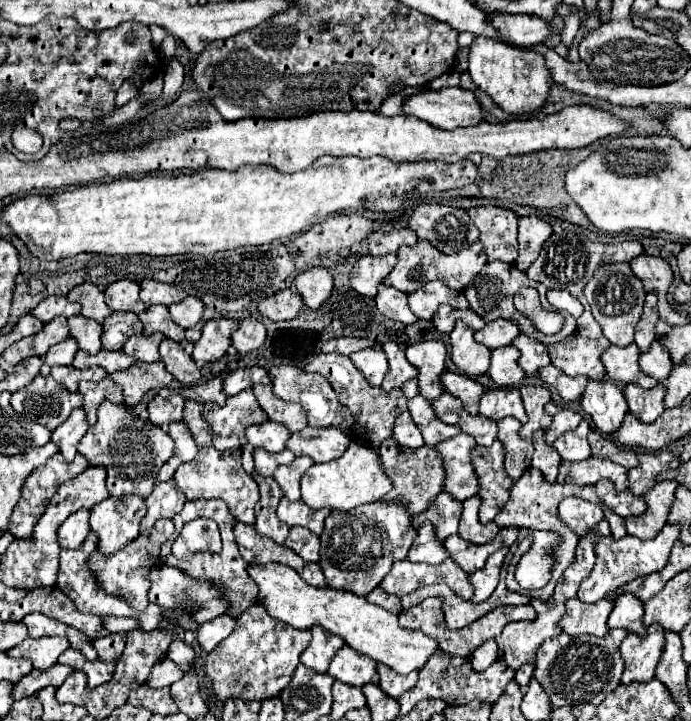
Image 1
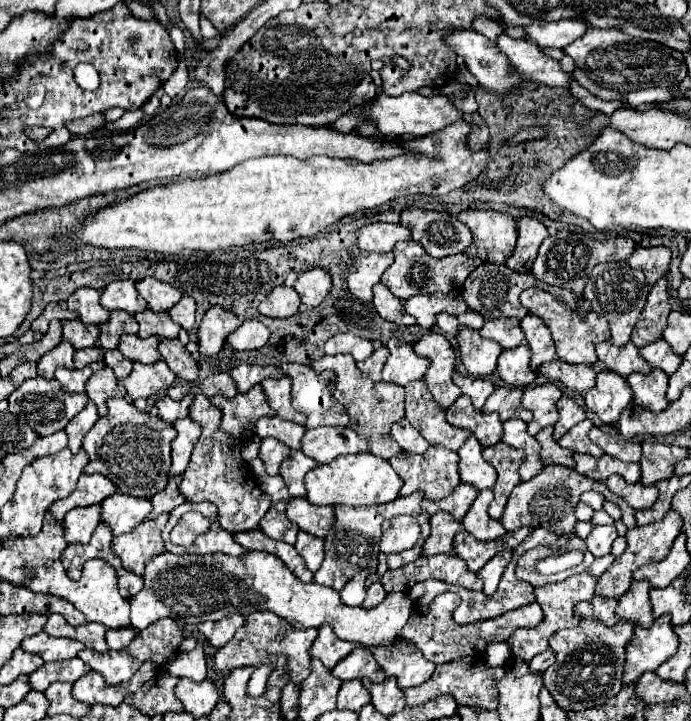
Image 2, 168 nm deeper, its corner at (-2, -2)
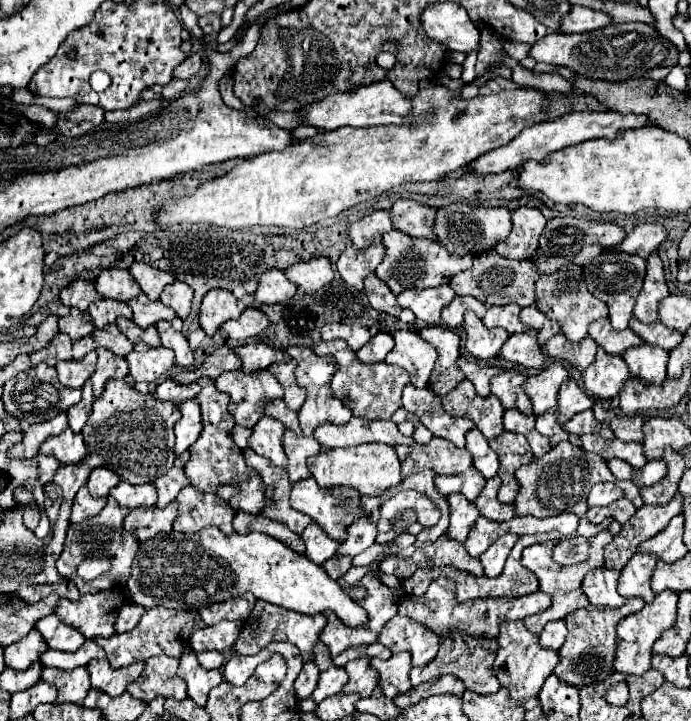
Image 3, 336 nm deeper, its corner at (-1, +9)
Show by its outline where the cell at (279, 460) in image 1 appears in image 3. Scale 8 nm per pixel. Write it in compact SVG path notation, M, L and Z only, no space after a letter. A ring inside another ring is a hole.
M263 416L255 426L253 426L253 434L249 436L249 446L259 454L269 458L273 464L277 466L287 466L287 456L283 452L281 446L281 438L283 438L283 422Z

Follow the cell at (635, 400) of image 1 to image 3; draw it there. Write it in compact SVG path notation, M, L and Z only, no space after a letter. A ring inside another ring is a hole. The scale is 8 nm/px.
M641 344L639 348L629 348L623 352L623 360L627 362L631 376L643 378L647 382L661 384L667 376L667 350L663 348Z

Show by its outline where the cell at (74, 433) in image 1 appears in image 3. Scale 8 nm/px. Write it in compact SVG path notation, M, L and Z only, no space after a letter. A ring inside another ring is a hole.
M87 380L87 384L83 384L81 392L83 392L83 396L81 396L79 404L75 404L75 406L71 406L71 408L67 410L67 416L69 416L69 428L71 428L75 434L81 432L81 428L85 426L85 422L87 422L89 416L91 416L93 390L91 390L91 382L89 382L89 380Z

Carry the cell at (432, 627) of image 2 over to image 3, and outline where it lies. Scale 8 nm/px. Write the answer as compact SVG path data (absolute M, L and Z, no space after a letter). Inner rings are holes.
M439 576L437 580L433 580L429 584L429 590L423 596L405 596L399 602L399 614L401 616L409 616L429 628L433 628L433 632L437 636L445 636L449 630L459 628L465 630L471 636L489 636L495 638L499 634L499 622L511 622L511 620L523 620L525 616L543 612L551 606L551 600L547 594L543 594L541 590L527 594L527 596L519 596L519 598L479 598L479 600L467 600L467 602L458 602L456 600L456 587L449 578Z

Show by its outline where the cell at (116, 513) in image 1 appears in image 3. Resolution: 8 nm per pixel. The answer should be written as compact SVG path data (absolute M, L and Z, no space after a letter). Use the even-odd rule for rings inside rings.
M119 482L113 490L111 496L125 508L133 510L139 506L155 506L155 486L153 484L127 484L127 482Z

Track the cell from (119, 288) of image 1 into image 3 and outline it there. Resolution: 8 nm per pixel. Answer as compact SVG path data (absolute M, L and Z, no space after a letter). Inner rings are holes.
M117 268L101 270L101 274L95 280L95 288L97 292L101 292L103 298L113 298L121 302L127 302L141 292L139 284L133 280L129 270L117 270Z

